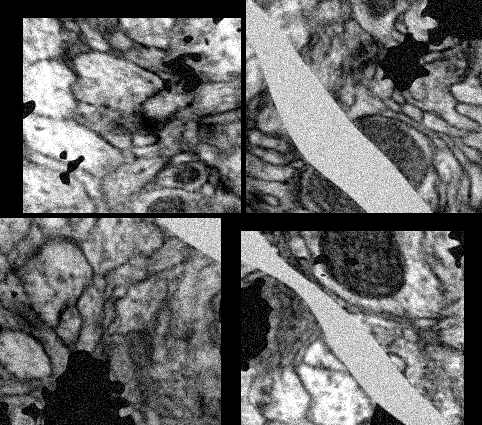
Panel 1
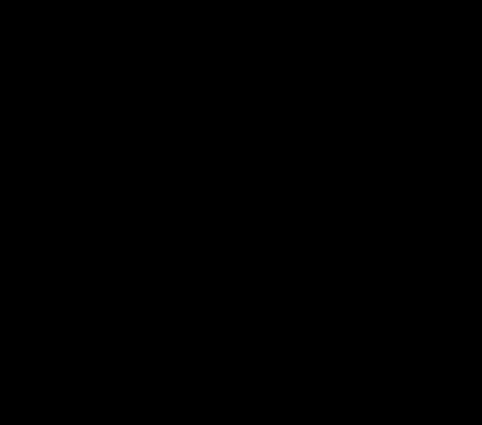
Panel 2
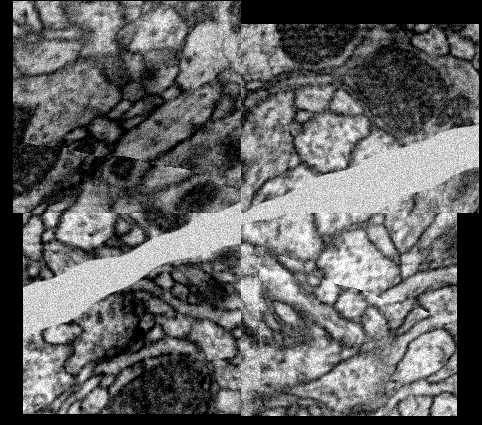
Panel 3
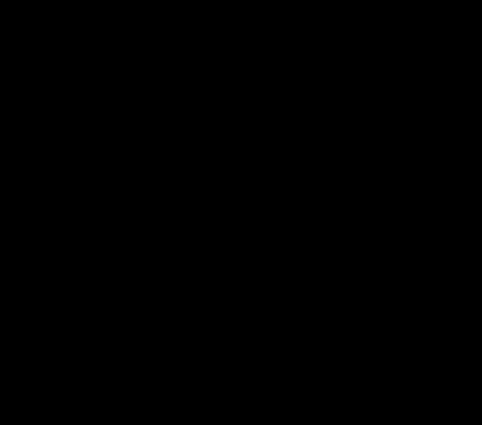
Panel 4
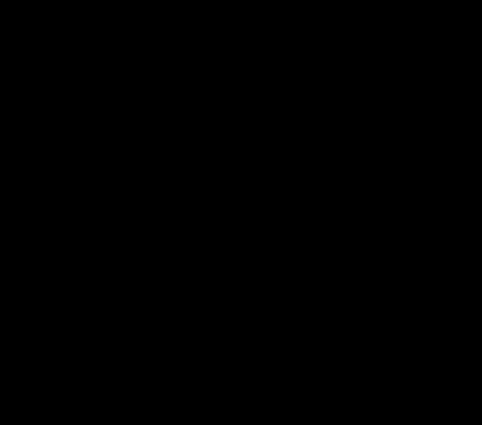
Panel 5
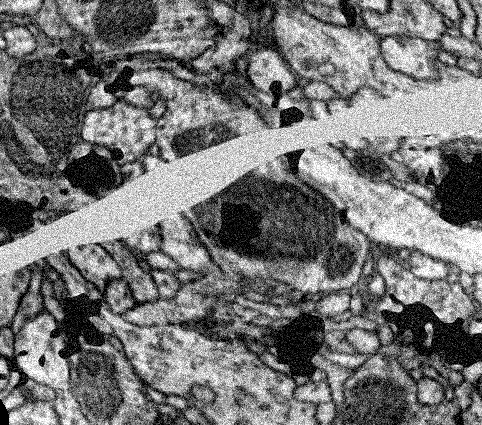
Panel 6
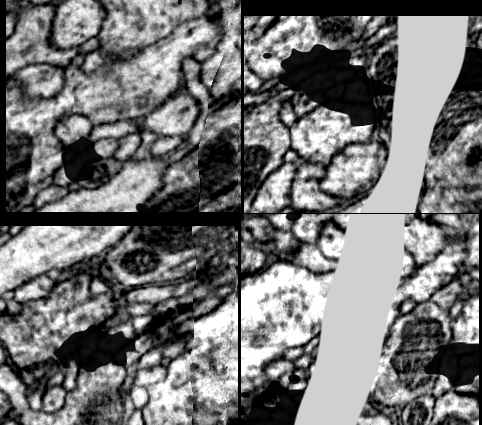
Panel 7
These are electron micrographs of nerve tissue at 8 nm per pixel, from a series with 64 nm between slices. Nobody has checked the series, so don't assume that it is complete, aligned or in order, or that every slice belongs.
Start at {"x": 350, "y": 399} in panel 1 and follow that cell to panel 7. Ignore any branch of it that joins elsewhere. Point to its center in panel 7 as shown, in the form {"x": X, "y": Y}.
{"x": 319, "y": 134}

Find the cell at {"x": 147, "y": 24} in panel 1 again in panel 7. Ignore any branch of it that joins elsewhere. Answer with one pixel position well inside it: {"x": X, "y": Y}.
{"x": 78, "y": 19}

